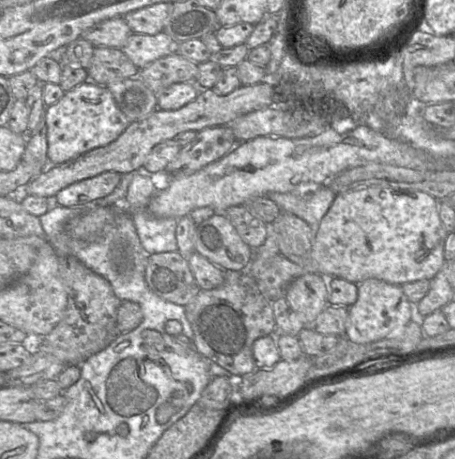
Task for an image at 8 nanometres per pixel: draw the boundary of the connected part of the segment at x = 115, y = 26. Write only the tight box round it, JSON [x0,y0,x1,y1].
[80,17,132,49]

